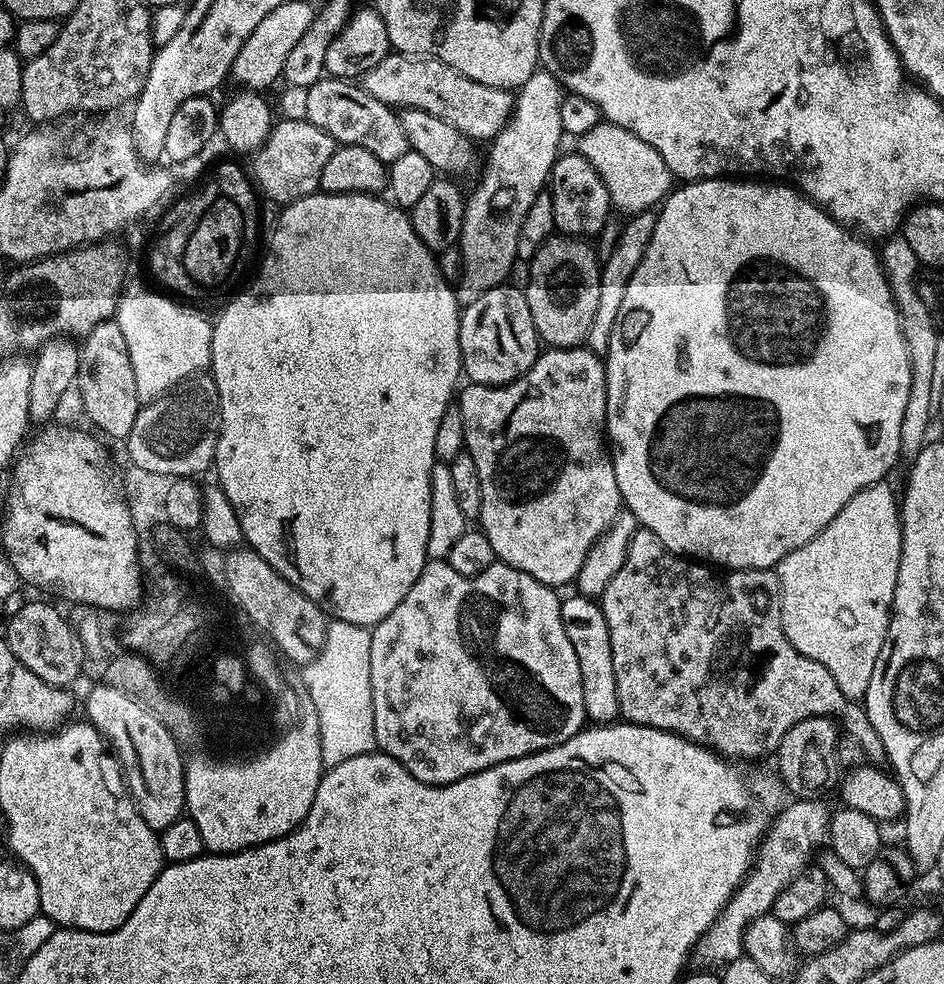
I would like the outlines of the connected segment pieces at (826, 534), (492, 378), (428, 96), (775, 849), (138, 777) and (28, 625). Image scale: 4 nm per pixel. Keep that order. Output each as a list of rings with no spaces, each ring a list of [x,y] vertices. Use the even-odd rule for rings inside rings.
[[[881,482],[854,494],[854,498],[838,510],[836,517],[817,536],[810,538],[806,546],[798,546],[798,550],[786,554],[774,569],[780,577],[780,617],[786,638],[794,650],[806,654],[806,658],[822,662],[822,666],[834,674],[838,690],[850,700],[863,701],[878,654],[882,654],[882,646],[888,637],[901,546],[898,496],[890,490],[888,483]]]
[[[518,287],[486,290],[482,298],[463,305],[460,313],[460,362],[462,372],[474,384],[509,384],[525,376],[536,361],[542,344],[536,335],[530,306]]]
[[[389,51],[378,66],[374,66],[364,76],[359,77],[361,88],[370,94],[370,98],[378,98],[378,102],[388,105],[393,110],[413,108],[414,110],[426,110],[426,114],[434,114],[434,118],[442,118],[442,122],[450,122],[454,130],[458,130],[473,142],[490,142],[500,133],[502,126],[512,117],[514,96],[509,89],[498,86],[482,86],[482,82],[474,82],[474,78],[466,78],[466,74],[458,74],[454,66],[446,66],[433,56],[411,56],[405,52]]]
[[[796,798],[781,808],[779,815],[773,820],[760,842],[760,847],[754,856],[752,871],[745,876],[740,889],[730,898],[730,902],[710,926],[707,934],[697,942],[694,949],[695,963],[696,960],[700,963],[697,965],[727,966],[744,955],[744,935],[748,924],[754,922],[754,918],[769,915],[778,894],[782,894],[782,890],[790,886],[793,878],[813,863],[818,850],[825,847],[828,839],[830,808],[827,808],[824,802],[820,798],[815,800]]]
[[[97,682],[84,700],[87,723],[93,724],[104,737],[109,749],[120,762],[124,783],[146,826],[162,830],[185,815],[185,757],[175,744],[170,730],[132,696],[103,682]]]
[[[32,598],[20,610],[7,617],[6,639],[14,658],[18,658],[18,662],[22,662],[22,666],[26,666],[26,670],[36,674],[42,682],[59,688],[72,686],[86,665],[80,637],[69,617],[65,613],[64,616],[54,605]]]

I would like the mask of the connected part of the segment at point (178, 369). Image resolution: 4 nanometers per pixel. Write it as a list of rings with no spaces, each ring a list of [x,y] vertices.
[[[138,280],[125,281],[114,317],[125,335],[131,366],[134,369],[135,386],[141,403],[144,404],[172,391],[189,377],[203,373],[212,361],[211,319],[208,320],[188,307],[191,305],[156,292],[146,288]]]

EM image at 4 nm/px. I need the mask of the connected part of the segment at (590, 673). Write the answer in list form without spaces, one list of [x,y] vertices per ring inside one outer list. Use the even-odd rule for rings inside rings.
[[[564,596],[560,601],[562,626],[566,626],[566,638],[578,654],[578,666],[582,670],[582,702],[584,715],[597,725],[615,721],[620,716],[618,686],[614,686],[614,660],[610,655],[610,626],[606,626],[606,614],[599,603],[588,596]]]

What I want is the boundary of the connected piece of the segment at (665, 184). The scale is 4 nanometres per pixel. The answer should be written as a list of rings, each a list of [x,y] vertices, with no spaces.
[[[602,122],[594,130],[586,130],[578,138],[578,150],[598,170],[598,178],[602,178],[610,194],[613,209],[621,208],[627,214],[647,212],[655,209],[674,187],[674,177],[666,162],[662,162],[662,154],[650,142],[642,142],[638,134],[617,124]]]

